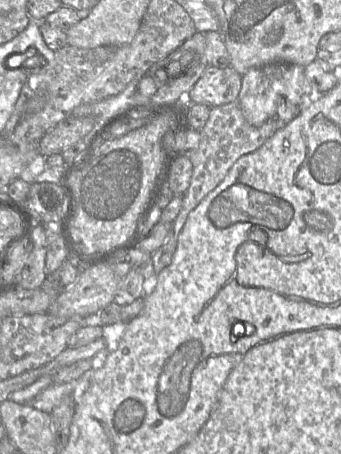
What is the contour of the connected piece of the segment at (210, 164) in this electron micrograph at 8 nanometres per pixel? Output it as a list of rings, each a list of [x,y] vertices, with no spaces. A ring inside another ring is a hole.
[[[238,100],[212,107],[205,126],[200,131],[200,144],[196,153],[189,159],[193,165],[193,173],[189,188],[183,195],[181,210],[170,225],[170,231],[164,244],[151,254],[152,269],[159,274],[167,267],[177,247],[177,240],[189,213],[200,201],[224,179],[233,164],[243,155],[259,149],[276,129],[275,118],[268,119],[262,126],[255,127],[248,123],[241,110]]]

